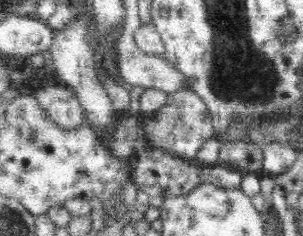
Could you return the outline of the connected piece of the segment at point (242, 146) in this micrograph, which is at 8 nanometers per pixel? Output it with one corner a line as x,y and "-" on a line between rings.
222,141
218,164
238,169
244,174
263,169
263,149
250,141

